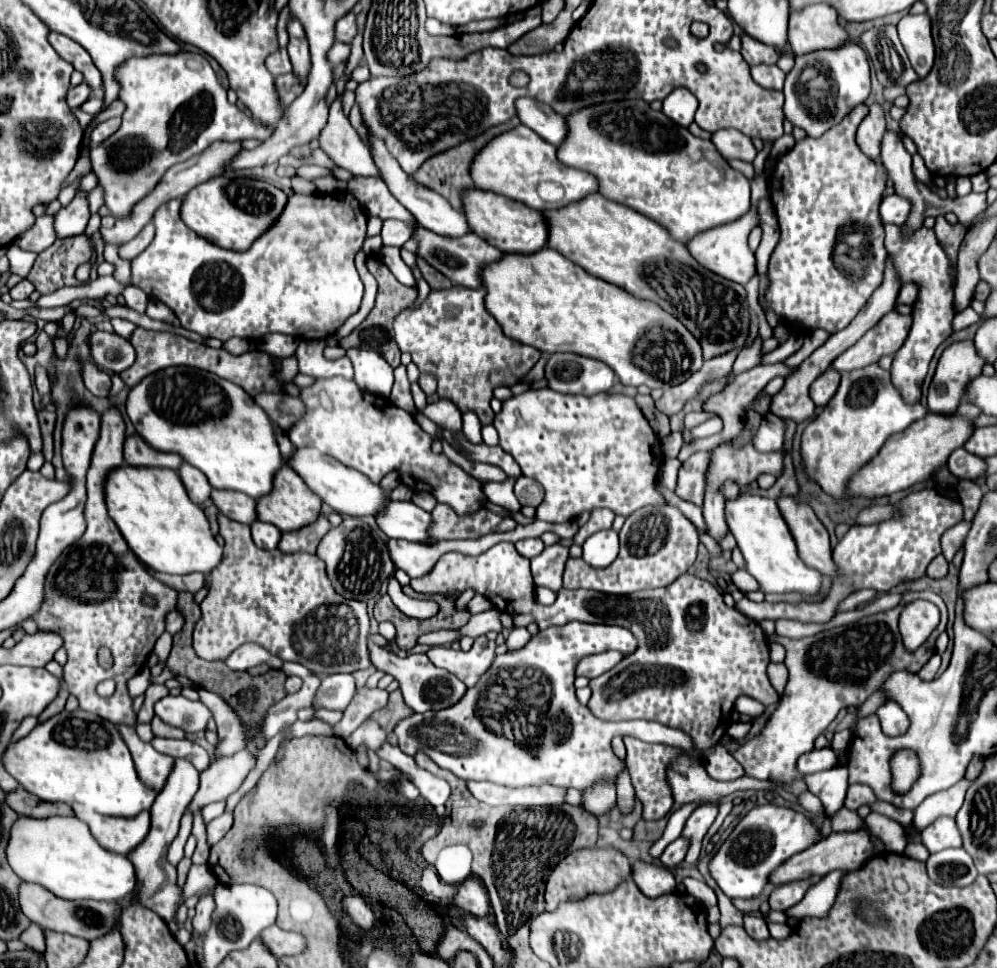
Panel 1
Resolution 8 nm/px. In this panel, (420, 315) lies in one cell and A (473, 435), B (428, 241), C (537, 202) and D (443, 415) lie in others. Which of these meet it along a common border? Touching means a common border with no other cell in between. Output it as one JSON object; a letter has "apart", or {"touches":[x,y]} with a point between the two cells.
{"A":{"touches":[476,415]},"B":{"touches":[466,286]},"C":"apart","D":{"touches":[452,403]}}

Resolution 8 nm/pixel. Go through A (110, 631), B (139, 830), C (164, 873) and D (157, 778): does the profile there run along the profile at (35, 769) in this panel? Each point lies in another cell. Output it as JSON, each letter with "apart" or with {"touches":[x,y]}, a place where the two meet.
{"A":{"touches":[98,715]},"B":{"touches":[121,815]},"C":{"touches":[153,801]},"D":{"touches":[133,761]}}

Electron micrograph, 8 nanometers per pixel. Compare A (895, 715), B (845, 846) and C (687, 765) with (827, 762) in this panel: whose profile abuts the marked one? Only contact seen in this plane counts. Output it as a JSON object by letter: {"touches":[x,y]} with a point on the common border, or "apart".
{"A":"apart","B":"apart","C":"apart"}

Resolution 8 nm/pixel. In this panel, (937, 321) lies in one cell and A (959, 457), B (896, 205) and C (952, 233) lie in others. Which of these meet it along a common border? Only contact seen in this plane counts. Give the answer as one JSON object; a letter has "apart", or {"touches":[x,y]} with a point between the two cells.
{"A":"apart","B":{"touches":[892,223]},"C":{"touches":[942,247]}}

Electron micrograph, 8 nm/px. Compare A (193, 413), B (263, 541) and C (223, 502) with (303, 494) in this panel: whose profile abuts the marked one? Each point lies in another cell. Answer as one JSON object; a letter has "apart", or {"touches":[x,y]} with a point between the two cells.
{"A":{"touches":[271,483]},"B":{"touches":[270,523]},"C":{"touches":[255,509]}}

